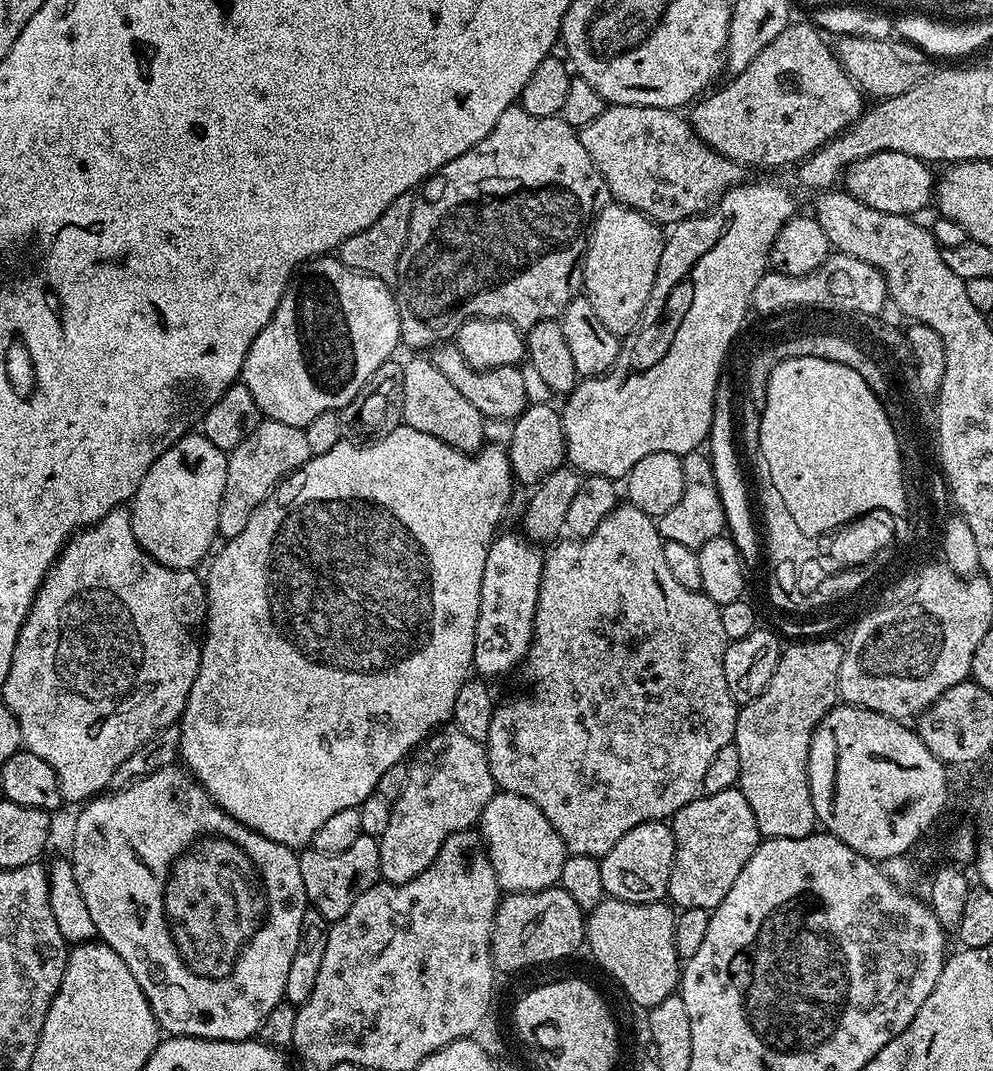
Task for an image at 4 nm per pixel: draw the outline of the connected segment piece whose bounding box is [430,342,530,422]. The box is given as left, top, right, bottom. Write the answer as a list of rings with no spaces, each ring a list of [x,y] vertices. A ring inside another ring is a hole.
[[[455,342],[436,345],[431,349],[430,359],[434,366],[438,366],[438,371],[460,391],[462,398],[466,398],[466,402],[470,402],[470,406],[474,406],[474,410],[478,410],[487,419],[515,422],[528,408],[530,402],[526,398],[526,382],[522,379],[523,367],[511,364],[480,372],[470,366],[466,358],[462,358]]]

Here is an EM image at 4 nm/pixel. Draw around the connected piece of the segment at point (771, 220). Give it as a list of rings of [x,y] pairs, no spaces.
[[[764,180],[761,184],[748,184],[741,182],[735,188],[729,190],[722,199],[716,203],[714,208],[709,208],[707,212],[691,216],[689,220],[681,220],[667,233],[662,258],[658,262],[656,271],[656,281],[650,290],[650,298],[644,307],[644,317],[637,324],[635,332],[623,337],[620,345],[620,353],[616,359],[616,365],[610,372],[605,372],[602,376],[584,378],[577,383],[573,392],[567,393],[565,404],[562,404],[562,426],[564,427],[564,437],[566,438],[566,460],[571,467],[581,474],[590,476],[609,476],[612,480],[619,481],[627,477],[629,470],[634,466],[634,462],[646,458],[646,454],[658,454],[659,452],[673,452],[675,456],[682,457],[687,452],[697,451],[709,439],[711,430],[712,415],[715,408],[715,390],[718,386],[720,372],[724,368],[724,363],[728,360],[734,345],[737,343],[736,335],[740,332],[740,327],[744,324],[748,312],[752,308],[752,295],[754,286],[764,277],[760,268],[766,272],[770,268],[770,253],[772,243],[782,230],[782,226],[793,216],[797,215],[798,208],[792,201],[792,196],[780,184],[771,184]]]

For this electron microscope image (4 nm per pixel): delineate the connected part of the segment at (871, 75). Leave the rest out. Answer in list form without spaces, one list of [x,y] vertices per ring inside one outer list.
[[[842,36],[835,41],[834,51],[840,57],[840,65],[847,70],[848,77],[868,98],[889,100],[892,96],[910,90],[934,71],[933,61],[915,45],[893,42],[891,39],[871,40],[868,37]]]

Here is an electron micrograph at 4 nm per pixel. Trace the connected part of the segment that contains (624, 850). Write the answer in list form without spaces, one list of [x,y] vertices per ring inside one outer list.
[[[651,820],[626,830],[618,842],[600,860],[602,886],[611,899],[655,904],[663,901],[668,895],[670,870],[674,866],[674,834],[671,823],[662,820]]]

